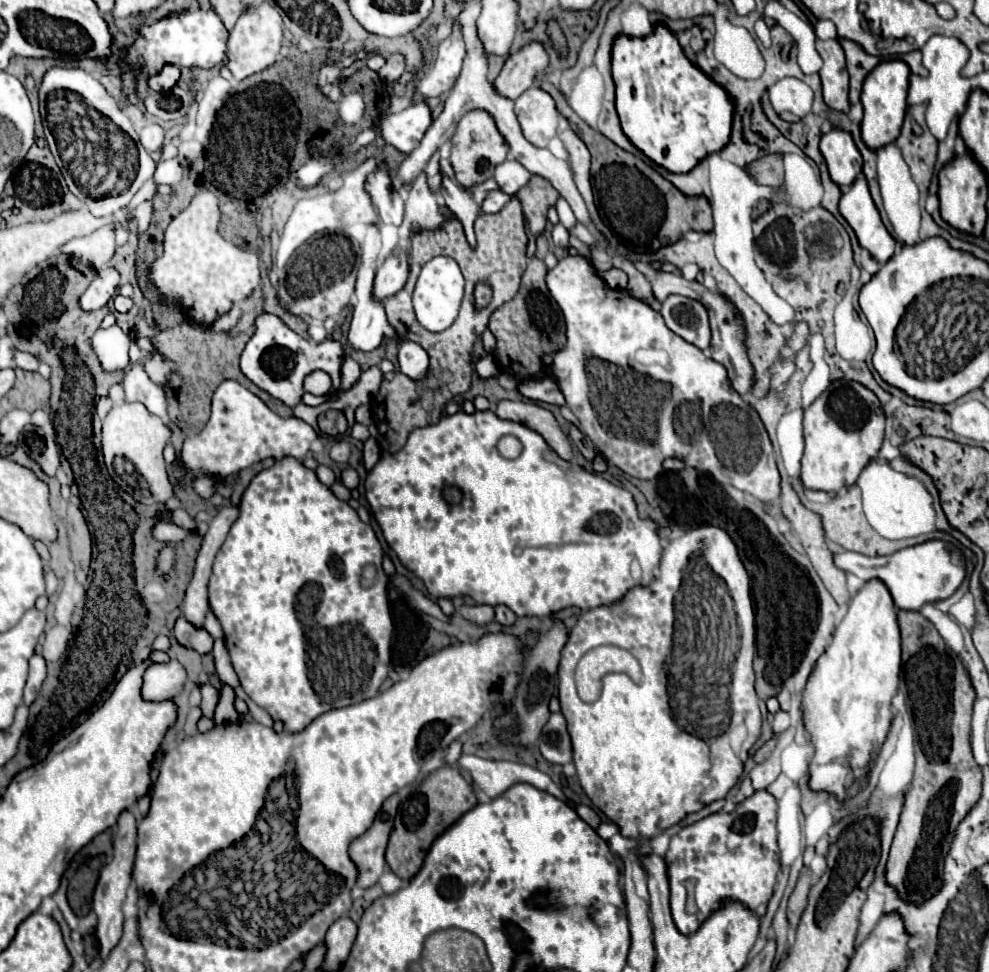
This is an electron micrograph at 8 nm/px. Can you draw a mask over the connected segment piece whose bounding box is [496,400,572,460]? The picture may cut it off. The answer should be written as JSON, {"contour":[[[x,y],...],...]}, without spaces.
{"contour":[[[502,400],[496,406],[496,414],[506,420],[520,422],[538,434],[544,436],[544,440],[550,444],[550,448],[564,460],[572,458],[572,444],[570,438],[560,430],[554,414],[538,404],[522,402],[522,400]]]}

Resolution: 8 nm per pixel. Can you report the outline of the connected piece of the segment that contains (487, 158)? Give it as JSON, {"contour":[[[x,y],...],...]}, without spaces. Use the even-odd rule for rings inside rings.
{"contour":[[[472,110],[466,112],[456,128],[456,134],[452,138],[452,154],[450,154],[450,162],[456,170],[456,180],[464,186],[464,188],[472,188],[472,184],[476,182],[484,182],[494,174],[494,168],[504,162],[508,154],[508,144],[504,140],[504,136],[500,136],[496,122],[492,120],[492,116],[488,116],[488,112],[484,110]]]}

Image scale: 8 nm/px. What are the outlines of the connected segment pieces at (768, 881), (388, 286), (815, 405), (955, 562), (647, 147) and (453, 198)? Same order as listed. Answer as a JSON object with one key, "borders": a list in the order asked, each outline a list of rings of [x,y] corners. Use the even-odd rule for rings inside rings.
{"borders":[[[[766,790],[754,792],[740,802],[734,812],[716,812],[692,826],[682,828],[670,840],[666,854],[670,878],[670,906],[672,916],[682,934],[692,934],[720,906],[722,900],[742,900],[750,910],[768,902],[780,870],[778,830],[776,830],[778,802]],[[684,880],[696,880],[696,914],[686,914]]],[[[402,252],[400,256],[390,254],[382,262],[382,266],[376,272],[374,280],[374,296],[378,300],[384,300],[392,294],[396,294],[406,284],[406,272],[408,272],[408,252]]],[[[852,380],[832,382],[804,410],[806,450],[800,474],[804,486],[824,492],[838,492],[844,486],[852,486],[864,466],[878,454],[884,440],[884,426],[884,410],[872,390]]],[[[928,540],[924,544],[902,548],[888,556],[864,556],[848,550],[838,550],[834,554],[834,562],[844,572],[856,574],[862,580],[880,578],[888,586],[900,610],[920,610],[924,604],[946,600],[966,578],[964,562],[960,562],[960,556],[952,552],[942,540]]],[[[656,24],[644,38],[620,34],[612,44],[616,110],[628,140],[670,172],[690,172],[708,152],[722,150],[732,130],[728,92],[692,64],[674,32]]],[[[443,174],[440,194],[445,205],[462,223],[468,243],[475,248],[476,237],[473,225],[479,215],[480,206],[473,200],[472,192],[462,189],[455,180]]]]}

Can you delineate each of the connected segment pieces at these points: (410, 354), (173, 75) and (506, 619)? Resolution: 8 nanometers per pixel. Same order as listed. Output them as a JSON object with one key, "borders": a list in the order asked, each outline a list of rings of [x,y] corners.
{"borders":[[[[402,340],[400,342],[400,350],[398,350],[398,364],[400,364],[400,372],[406,374],[412,380],[424,380],[424,376],[428,374],[428,354],[426,350],[410,340]]],[[[164,64],[164,68],[156,76],[148,76],[148,86],[156,92],[172,90],[172,86],[180,80],[180,68],[174,64]]],[[[496,606],[496,620],[502,626],[510,626],[510,624],[514,624],[516,616],[514,616],[514,612],[508,606]]]]}

